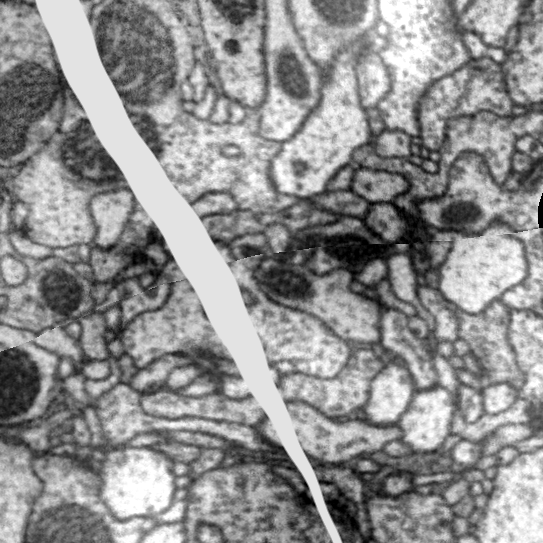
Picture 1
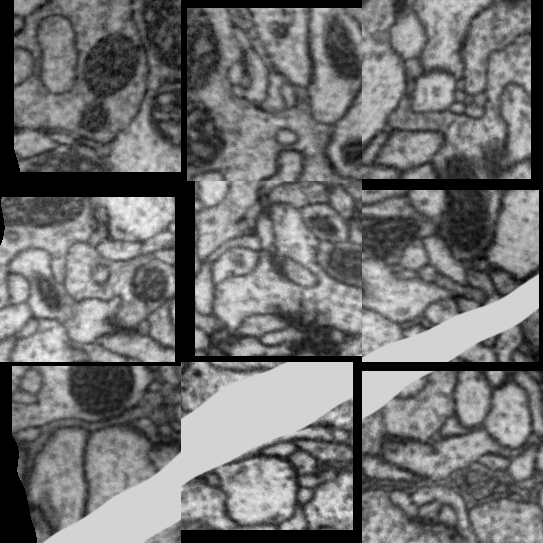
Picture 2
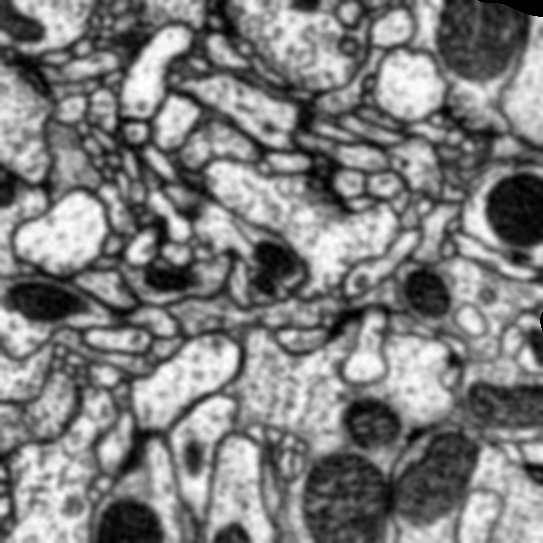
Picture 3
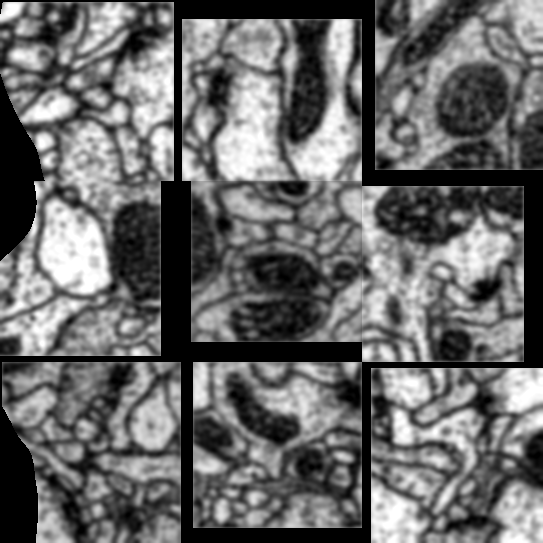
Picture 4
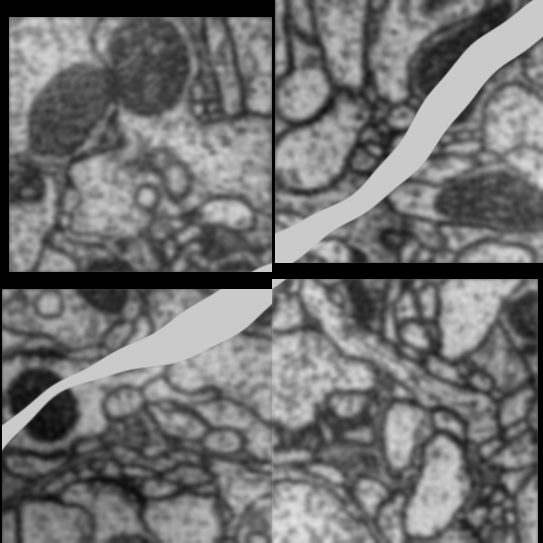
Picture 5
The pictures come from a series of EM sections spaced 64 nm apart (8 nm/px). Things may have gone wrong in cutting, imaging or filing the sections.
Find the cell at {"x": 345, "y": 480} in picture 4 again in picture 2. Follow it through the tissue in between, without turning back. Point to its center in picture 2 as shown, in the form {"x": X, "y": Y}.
{"x": 304, "y": 464}

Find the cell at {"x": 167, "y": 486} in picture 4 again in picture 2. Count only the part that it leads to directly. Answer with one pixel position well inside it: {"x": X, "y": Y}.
{"x": 493, "y": 461}

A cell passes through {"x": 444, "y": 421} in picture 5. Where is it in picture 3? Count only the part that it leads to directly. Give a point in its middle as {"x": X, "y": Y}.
{"x": 136, "y": 131}

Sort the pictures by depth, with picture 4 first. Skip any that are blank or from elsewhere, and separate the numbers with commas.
4, 2, 1, 3, 5

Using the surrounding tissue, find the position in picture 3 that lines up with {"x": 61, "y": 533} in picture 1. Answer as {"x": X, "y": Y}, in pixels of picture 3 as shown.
{"x": 484, "y": 54}

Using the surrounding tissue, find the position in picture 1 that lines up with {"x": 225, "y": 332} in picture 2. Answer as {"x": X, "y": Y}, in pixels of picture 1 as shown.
{"x": 134, "y": 367}

